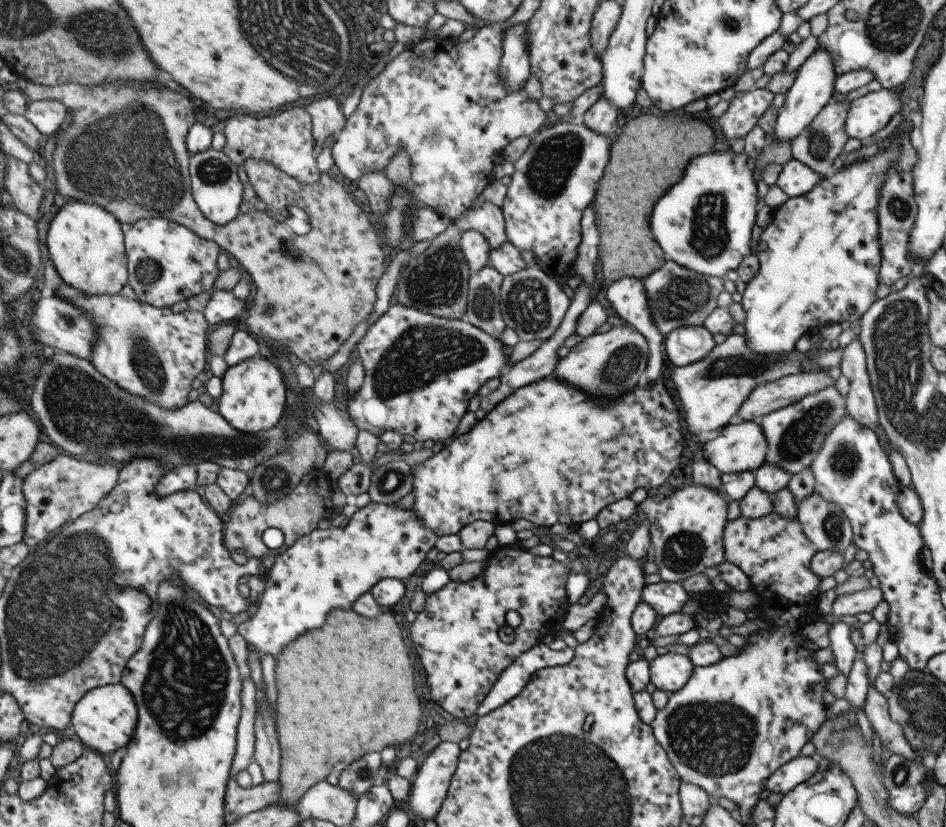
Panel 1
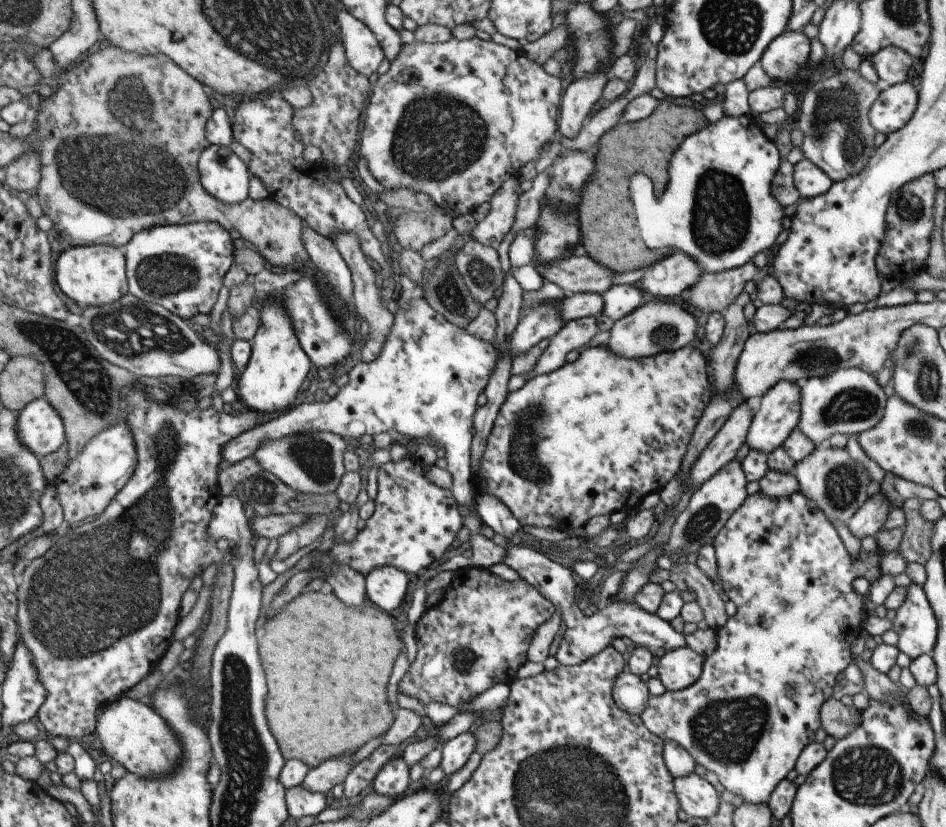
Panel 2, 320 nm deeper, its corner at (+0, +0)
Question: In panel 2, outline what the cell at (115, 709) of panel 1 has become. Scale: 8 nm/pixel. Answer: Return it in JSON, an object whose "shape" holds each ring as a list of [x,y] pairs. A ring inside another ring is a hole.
{"shape":[[[122,695],[111,704],[100,707],[95,714],[93,732],[97,734],[102,758],[121,764],[135,776],[165,776],[179,760],[179,740],[167,724],[141,701]]]}

